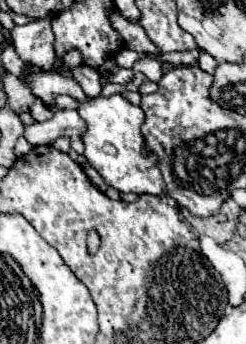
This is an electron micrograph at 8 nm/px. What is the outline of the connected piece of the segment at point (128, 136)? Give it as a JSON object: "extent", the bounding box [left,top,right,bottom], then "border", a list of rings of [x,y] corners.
{"extent":[77,94,165,194],"border":[[[121,94],[113,96],[97,96],[79,102],[77,108],[79,116],[85,120],[83,144],[85,144],[85,158],[87,164],[93,166],[109,186],[117,188],[119,192],[135,192],[135,194],[161,194],[165,190],[161,172],[157,168],[155,156],[143,156],[143,136],[141,136],[141,122],[145,114],[139,106],[133,106]]]}

